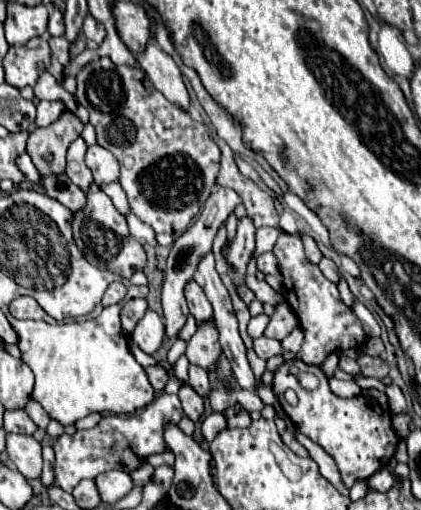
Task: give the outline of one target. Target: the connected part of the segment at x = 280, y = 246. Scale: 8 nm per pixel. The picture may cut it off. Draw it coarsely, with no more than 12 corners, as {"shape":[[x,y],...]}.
{"shape":[[299,234],[273,248],[305,332],[297,356],[321,366],[367,336]]}

